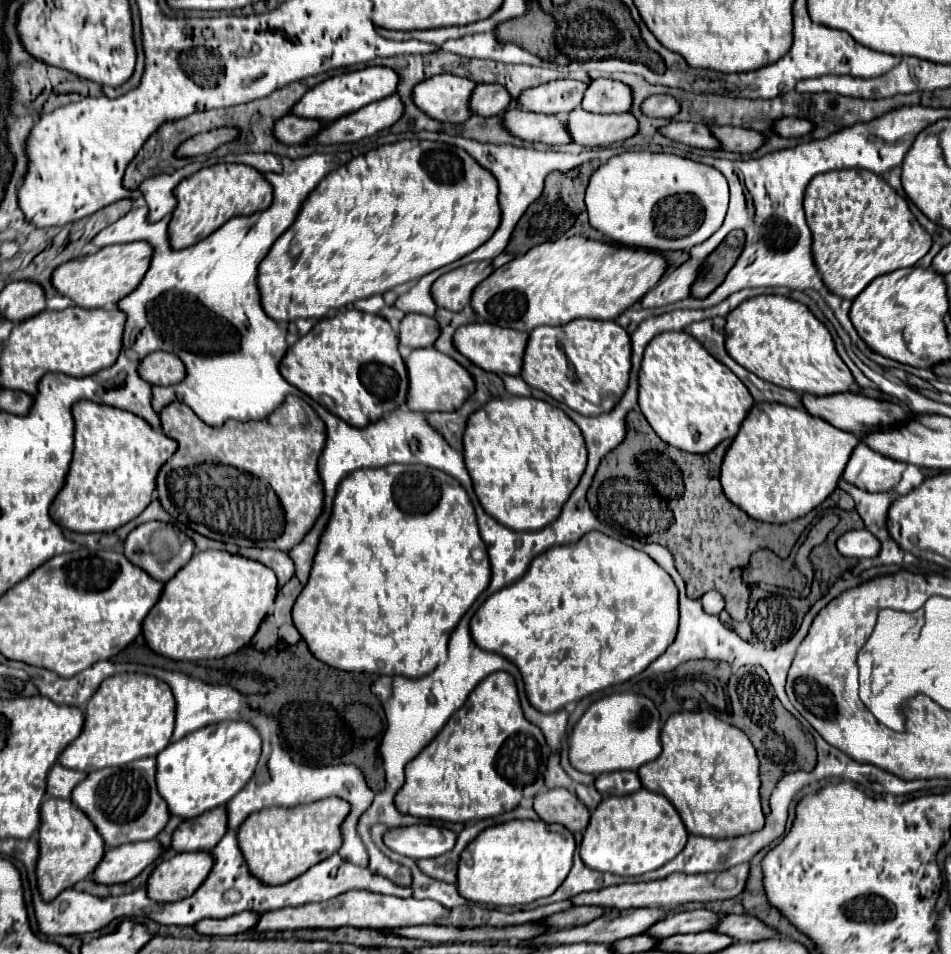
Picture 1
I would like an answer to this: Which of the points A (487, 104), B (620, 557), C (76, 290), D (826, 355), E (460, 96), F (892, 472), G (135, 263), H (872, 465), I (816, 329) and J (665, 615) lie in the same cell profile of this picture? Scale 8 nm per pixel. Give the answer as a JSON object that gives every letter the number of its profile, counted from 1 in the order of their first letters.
{"A":1,"B":2,"C":3,"D":4,"E":5,"F":6,"G":3,"H":6,"I":4,"J":2}

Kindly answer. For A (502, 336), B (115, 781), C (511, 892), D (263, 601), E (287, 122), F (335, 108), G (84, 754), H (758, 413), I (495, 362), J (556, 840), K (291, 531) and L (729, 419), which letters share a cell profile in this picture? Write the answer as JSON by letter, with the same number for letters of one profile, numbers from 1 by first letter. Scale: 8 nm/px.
{"A":1,"B":2,"C":3,"D":4,"E":5,"F":6,"G":7,"H":8,"I":1,"J":3,"K":9,"L":10}

